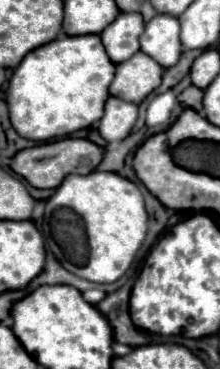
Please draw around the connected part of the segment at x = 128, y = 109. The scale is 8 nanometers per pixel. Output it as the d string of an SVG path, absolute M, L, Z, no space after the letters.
M109 97L105 103L105 115L99 121L99 135L105 141L121 141L125 139L137 121L137 105L127 103L117 97Z

